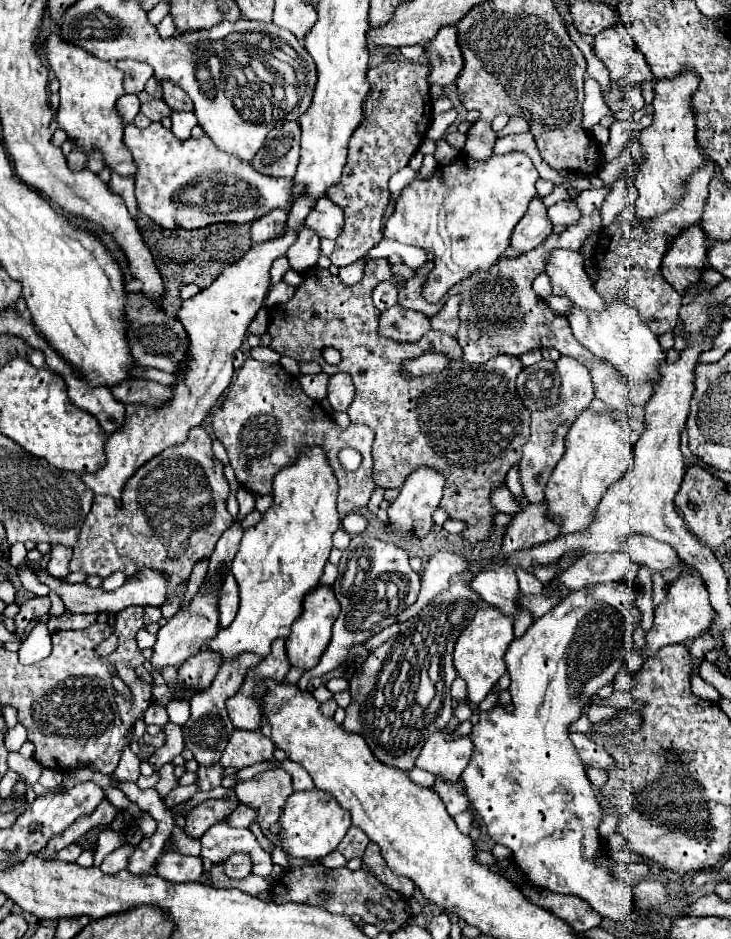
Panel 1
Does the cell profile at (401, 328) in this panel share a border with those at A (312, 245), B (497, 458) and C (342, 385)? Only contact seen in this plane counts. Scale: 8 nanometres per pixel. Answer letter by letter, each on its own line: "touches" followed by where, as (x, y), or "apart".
A: apart
B: touches (394, 338)
C: apart

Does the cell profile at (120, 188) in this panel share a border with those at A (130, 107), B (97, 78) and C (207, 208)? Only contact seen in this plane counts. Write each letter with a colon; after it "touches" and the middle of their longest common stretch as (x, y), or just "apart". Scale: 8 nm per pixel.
A: apart
B: touches (122, 175)
C: touches (135, 195)

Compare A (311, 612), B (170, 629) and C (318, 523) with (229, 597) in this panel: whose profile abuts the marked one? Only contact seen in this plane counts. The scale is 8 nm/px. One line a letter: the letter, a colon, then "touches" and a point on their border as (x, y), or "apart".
A: apart
B: touches (218, 602)
C: touches (239, 598)

